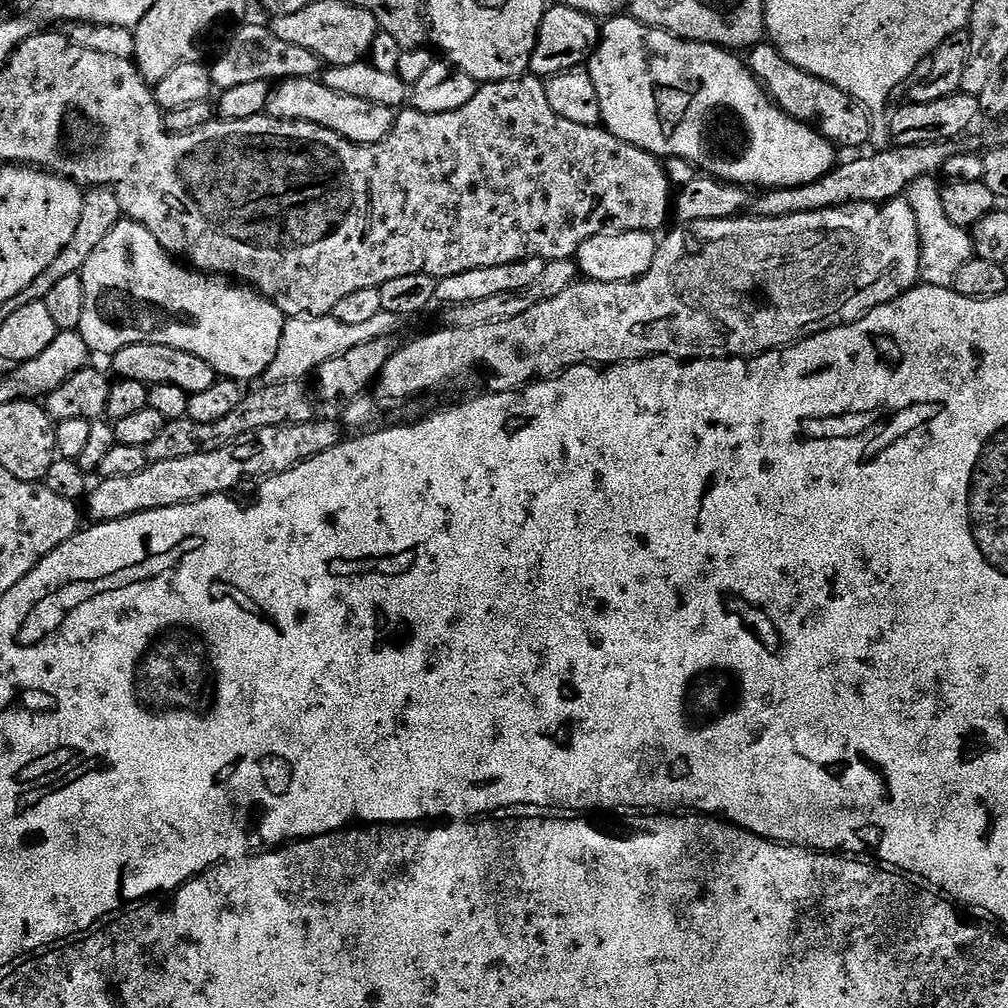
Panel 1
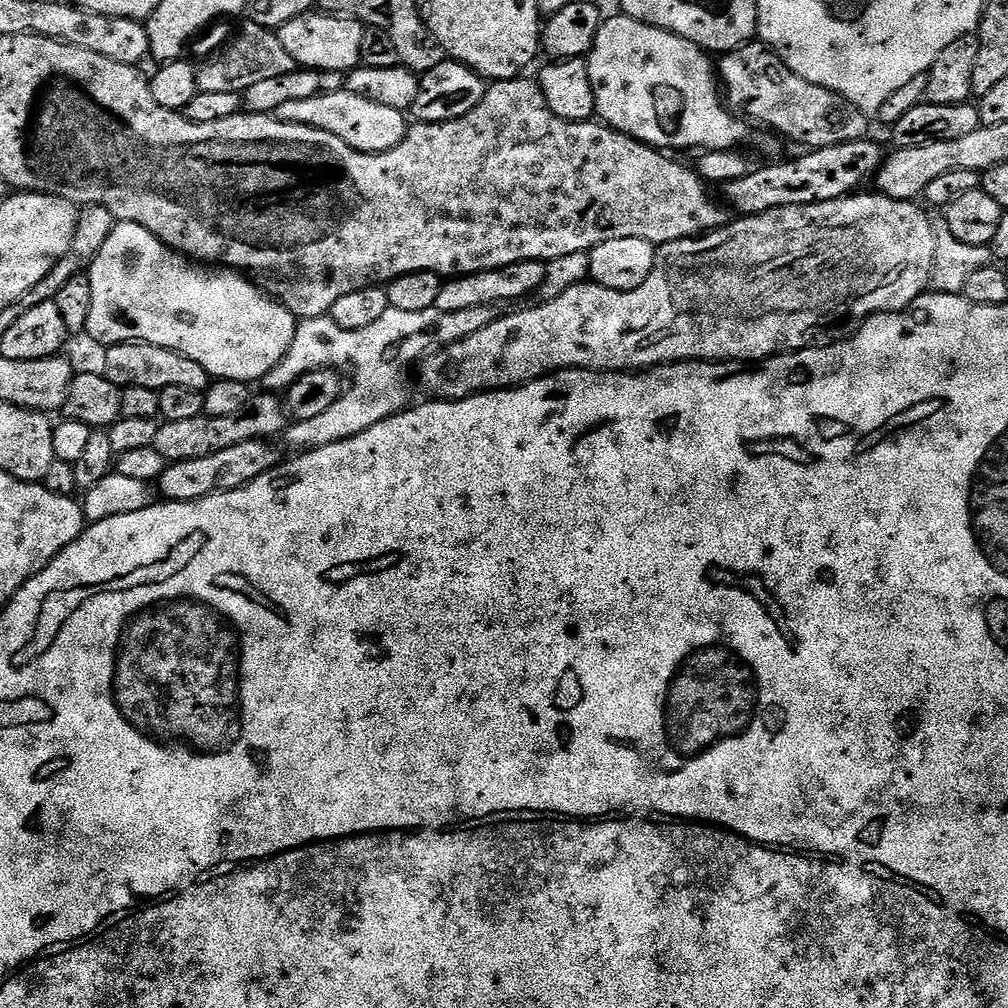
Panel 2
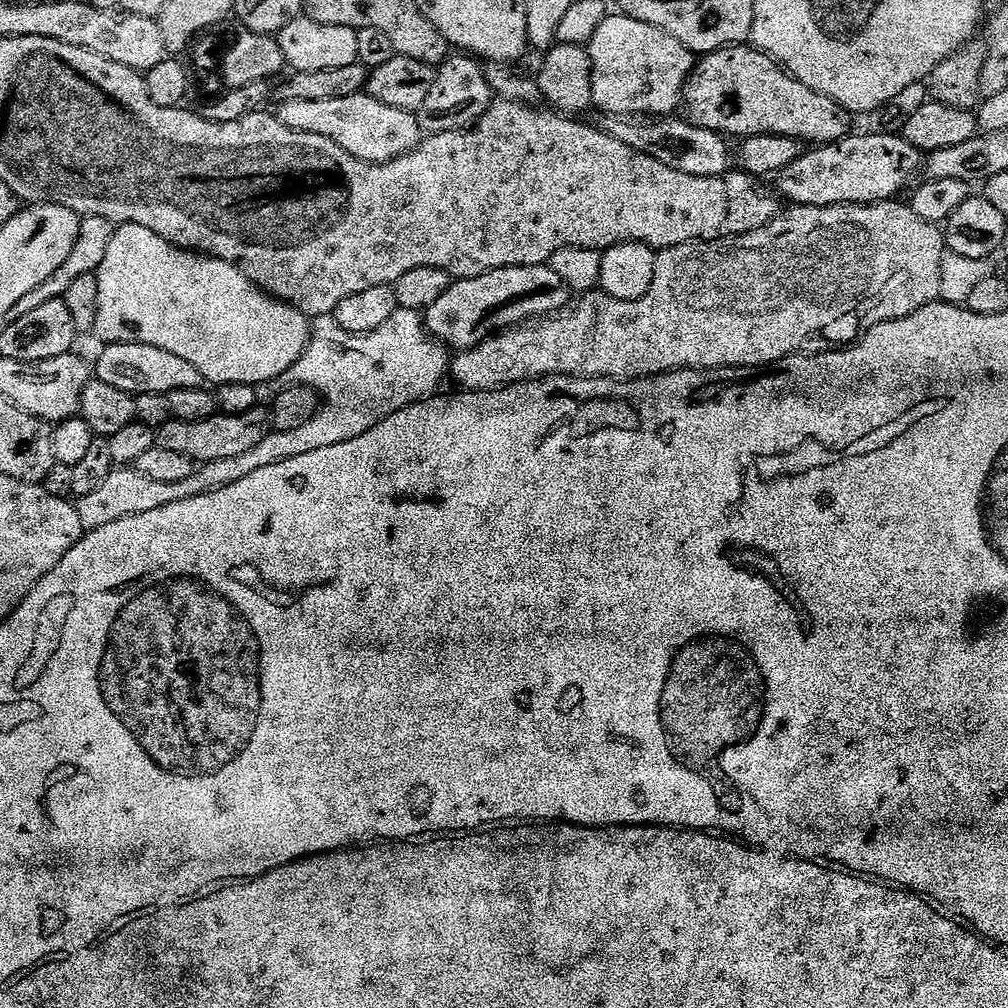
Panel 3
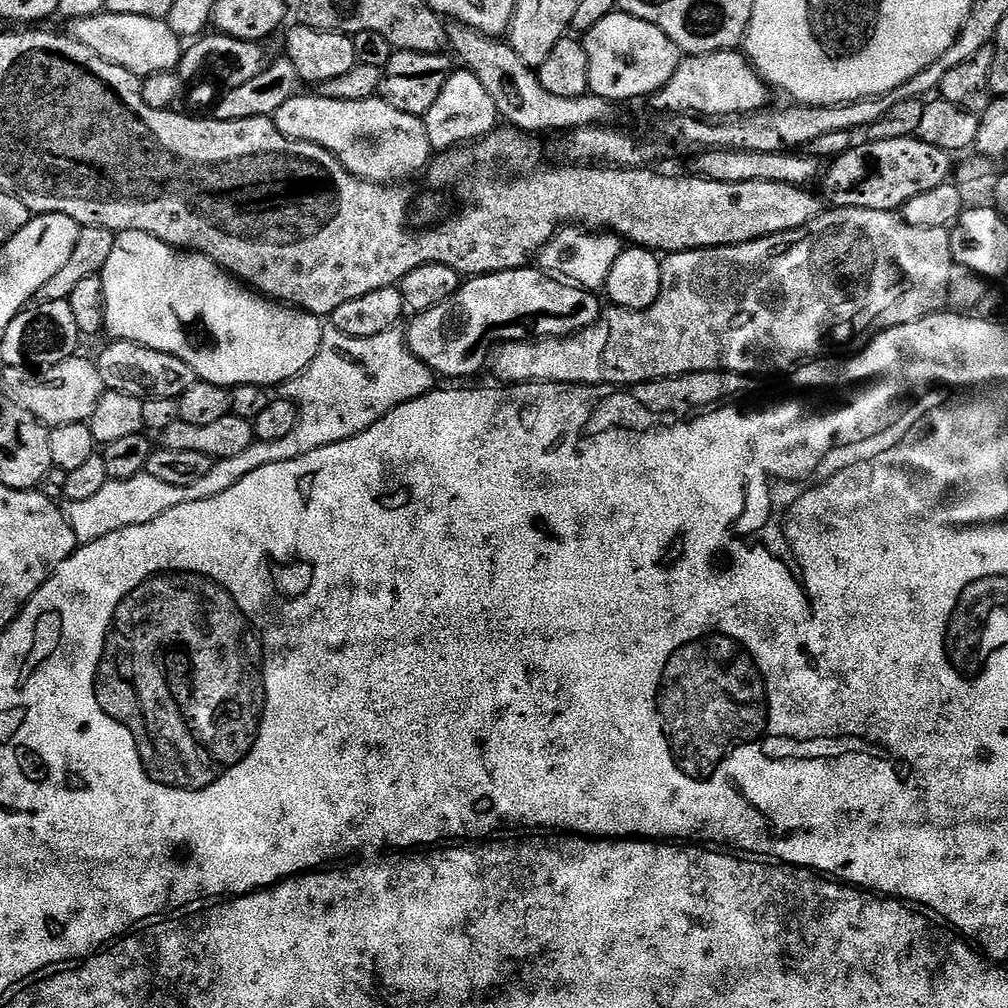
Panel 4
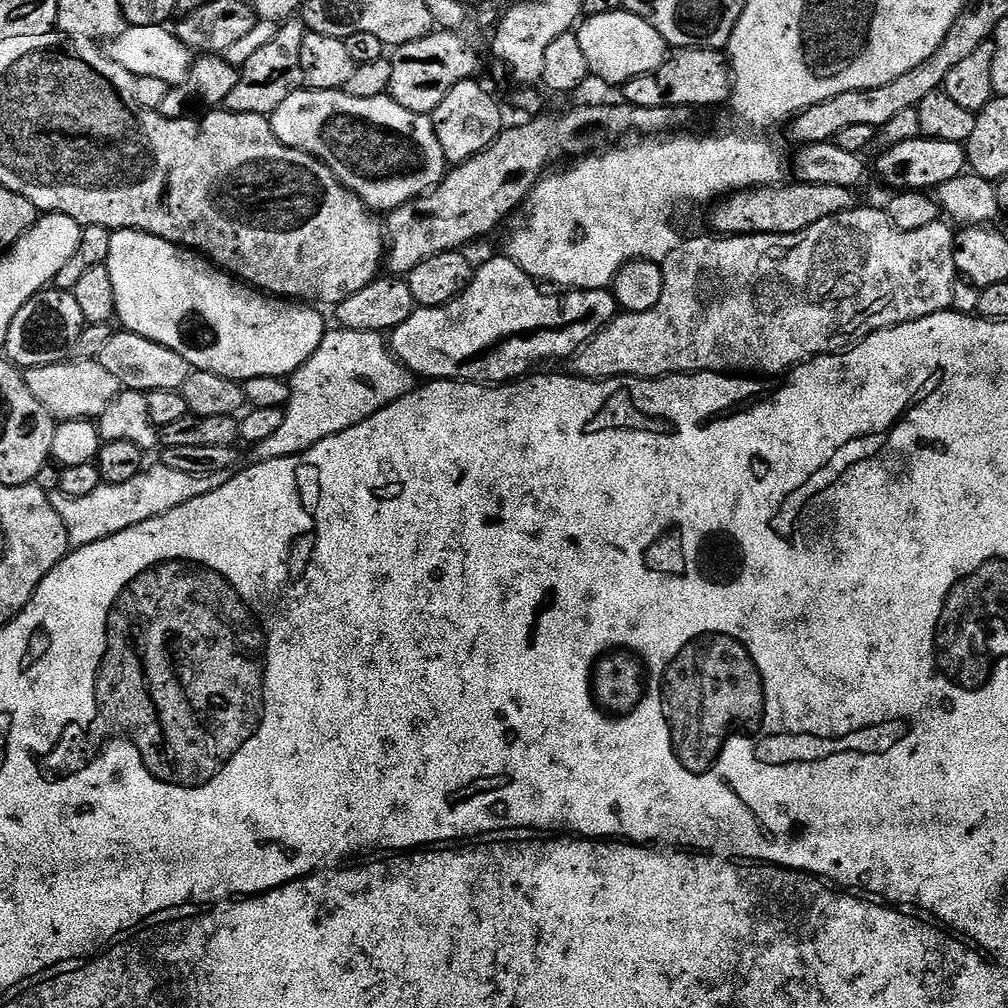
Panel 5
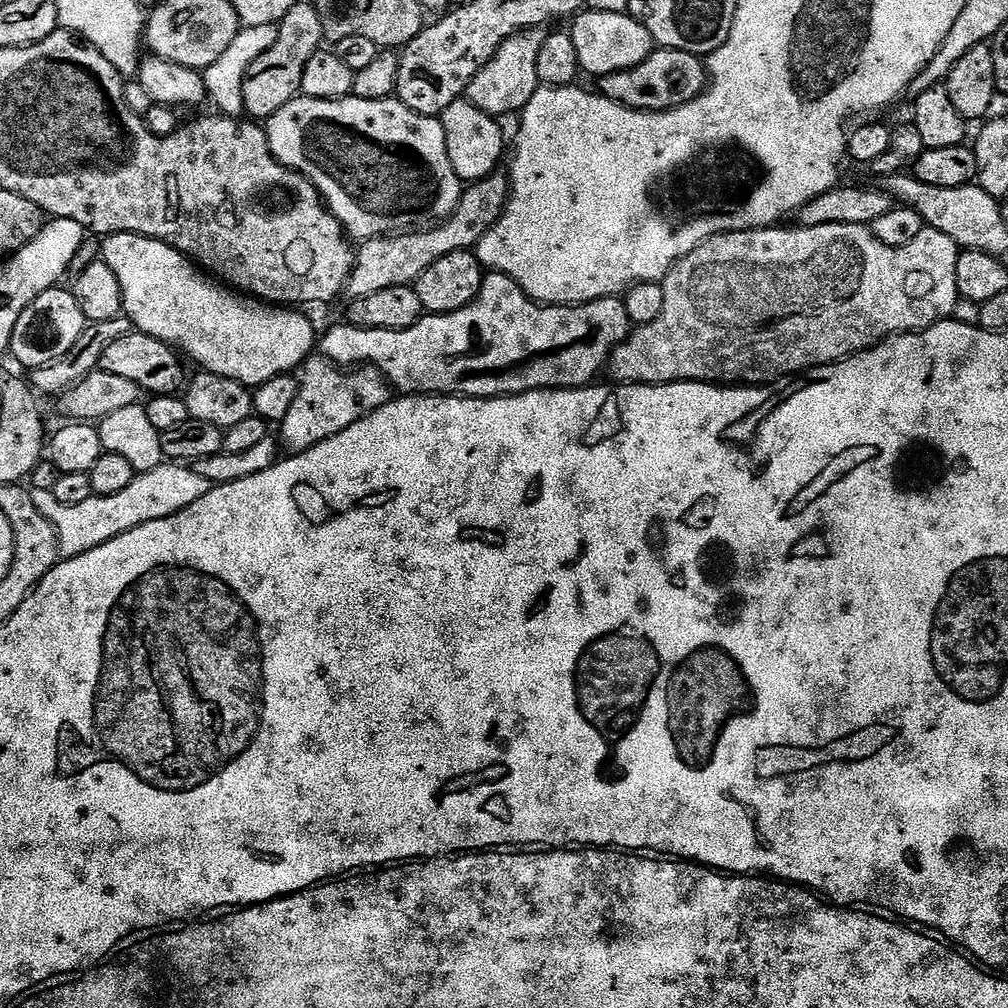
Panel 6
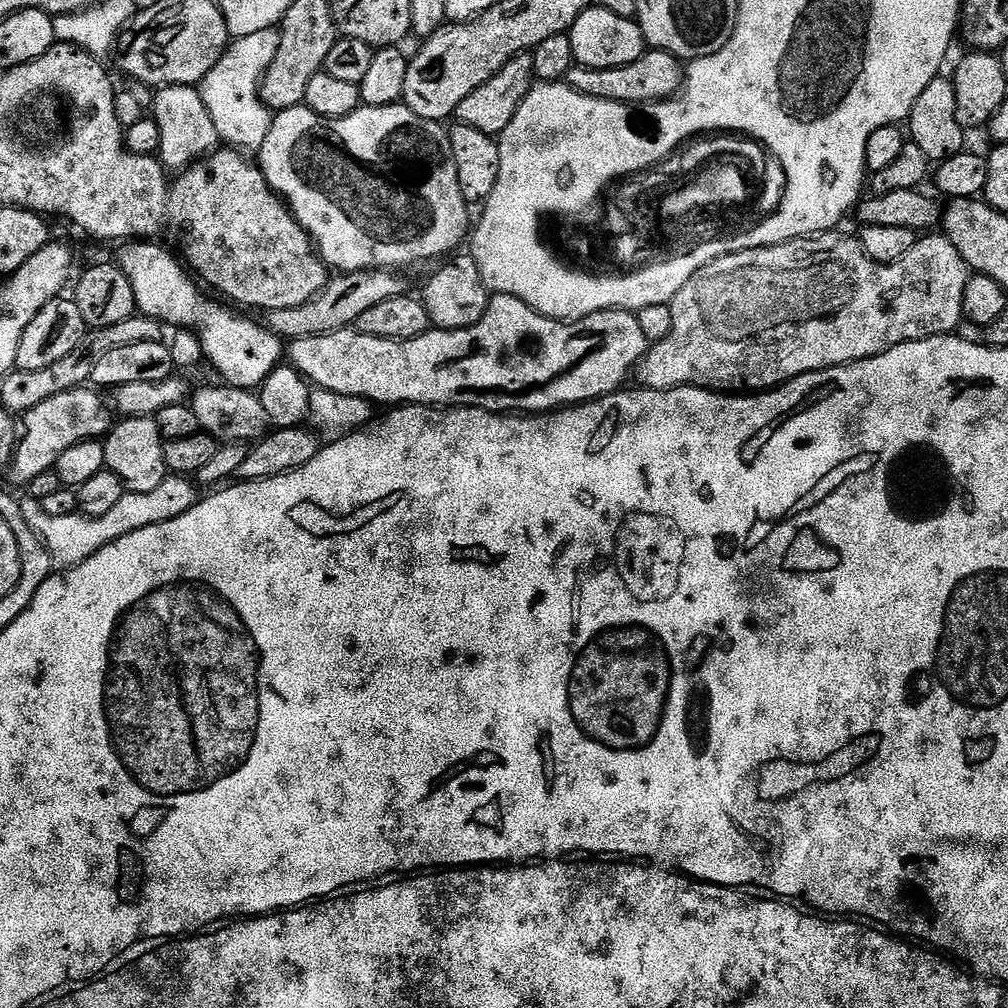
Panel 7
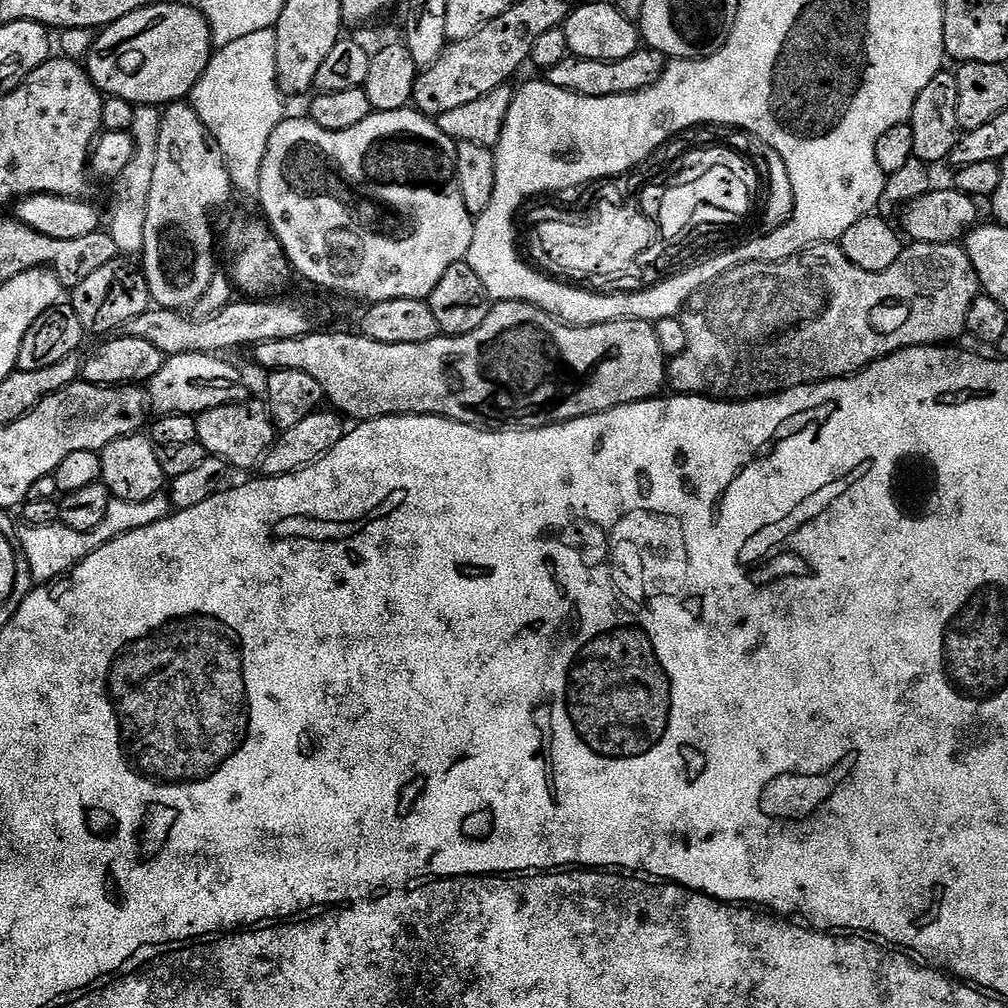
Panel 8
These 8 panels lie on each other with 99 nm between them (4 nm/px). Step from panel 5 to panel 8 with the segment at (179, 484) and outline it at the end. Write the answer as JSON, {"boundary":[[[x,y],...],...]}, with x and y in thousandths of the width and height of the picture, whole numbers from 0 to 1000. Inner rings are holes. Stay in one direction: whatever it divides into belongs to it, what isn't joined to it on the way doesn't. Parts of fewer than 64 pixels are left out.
{"boundary":[[[163,490],[141,498],[133,498],[132,500],[128,500],[125,496],[112,495],[101,522],[97,522],[93,527],[78,528],[77,526],[69,526],[64,520],[59,518],[38,522],[37,524],[24,522],[24,525],[20,528],[20,536],[18,532],[18,544],[22,549],[23,555],[24,552],[28,555],[26,563],[27,566],[31,567],[33,576],[37,580],[48,581],[57,573],[70,567],[90,548],[97,546],[105,538],[117,534],[121,529],[130,526],[130,524],[144,524],[153,518],[163,516],[166,512],[170,512],[172,507],[170,495]]]}

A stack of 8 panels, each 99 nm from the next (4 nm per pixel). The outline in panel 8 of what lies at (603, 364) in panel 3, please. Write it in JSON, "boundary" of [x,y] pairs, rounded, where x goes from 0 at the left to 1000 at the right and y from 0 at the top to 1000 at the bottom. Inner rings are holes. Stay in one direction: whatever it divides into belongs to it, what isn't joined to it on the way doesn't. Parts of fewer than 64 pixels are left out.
{"boundary":[[[832,241],[807,242],[798,247],[793,254],[785,254],[782,258],[767,258],[757,262],[733,262],[725,266],[719,274],[715,274],[709,282],[701,288],[688,292],[681,303],[677,316],[681,323],[681,347],[676,353],[666,354],[661,365],[661,377],[666,388],[680,393],[705,393],[708,397],[750,397],[753,393],[769,393],[772,389],[779,389],[797,381],[810,381],[813,377],[829,377],[833,373],[844,373],[855,365],[861,364],[868,357],[879,355],[896,345],[907,343],[930,343],[948,339],[958,329],[960,313],[964,301],[973,293],[974,287],[970,280],[970,272],[964,266],[959,250],[951,241],[947,242],[907,242],[902,241],[894,249],[891,260],[883,264],[883,268],[874,270],[860,270],[855,264],[847,264],[843,256],[833,247]]]}

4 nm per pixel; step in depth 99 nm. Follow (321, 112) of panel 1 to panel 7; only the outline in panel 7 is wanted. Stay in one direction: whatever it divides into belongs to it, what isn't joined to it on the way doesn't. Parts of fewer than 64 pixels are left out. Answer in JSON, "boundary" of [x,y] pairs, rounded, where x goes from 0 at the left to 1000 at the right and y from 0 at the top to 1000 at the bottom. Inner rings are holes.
{"boundary":[[[399,101],[396,103],[381,105],[379,107],[362,107],[358,105],[354,107],[352,111],[347,112],[345,115],[335,117],[334,119],[324,119],[323,117],[319,117],[315,113],[312,113],[312,109],[308,109],[307,107],[301,105],[296,107],[289,107],[283,111],[276,111],[271,114],[270,124],[264,133],[264,141],[260,141],[260,145],[258,148],[256,148],[256,156],[258,155],[258,159],[256,158],[256,166],[259,173],[263,177],[263,181],[267,184],[267,186],[270,187],[271,190],[273,190],[274,193],[277,194],[278,197],[281,198],[282,201],[290,207],[291,214],[299,223],[299,225],[301,225],[302,229],[306,231],[307,237],[310,238],[311,243],[313,244],[314,253],[320,259],[323,266],[335,272],[340,272],[342,270],[359,270],[372,268],[401,268],[397,266],[409,264],[411,262],[417,262],[419,260],[423,260],[435,255],[435,257],[438,257],[438,255],[453,249],[455,247],[453,245],[457,242],[459,236],[461,239],[461,236],[463,235],[463,232],[466,228],[466,218],[464,222],[464,209],[466,209],[466,204],[461,194],[458,192],[458,187],[454,183],[454,169],[450,163],[449,147],[446,145],[446,137],[444,136],[445,128],[440,126],[441,124],[439,122],[431,119],[419,118],[419,116],[417,116],[415,113],[411,113],[409,110],[407,110],[406,107],[404,107]]]}

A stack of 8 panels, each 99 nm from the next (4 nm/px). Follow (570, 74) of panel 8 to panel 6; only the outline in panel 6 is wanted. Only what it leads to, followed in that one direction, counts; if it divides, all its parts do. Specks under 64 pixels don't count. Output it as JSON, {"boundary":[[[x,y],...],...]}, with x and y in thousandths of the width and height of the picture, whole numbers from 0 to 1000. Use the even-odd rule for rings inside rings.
{"boundary":[[[652,47],[633,65],[596,75],[593,83],[594,94],[608,99],[610,103],[634,111],[660,111],[692,97],[699,90],[700,67],[693,56],[668,48]]]}

